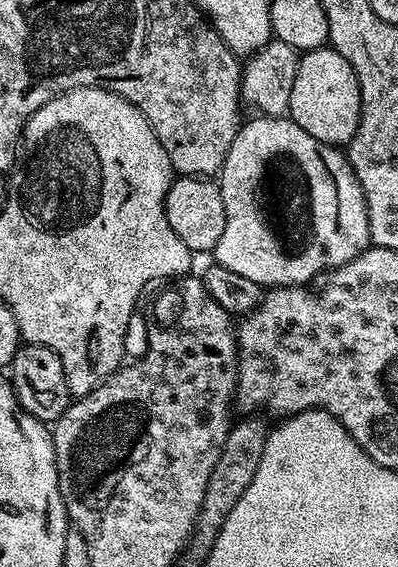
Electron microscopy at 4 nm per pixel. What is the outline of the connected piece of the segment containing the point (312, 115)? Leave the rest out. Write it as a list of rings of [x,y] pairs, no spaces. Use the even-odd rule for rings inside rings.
[[[330,45],[308,51],[297,65],[297,77],[293,77],[295,91],[289,93],[289,118],[309,137],[332,145],[350,144],[357,133],[359,114],[361,113],[361,89],[353,65],[341,57]]]

